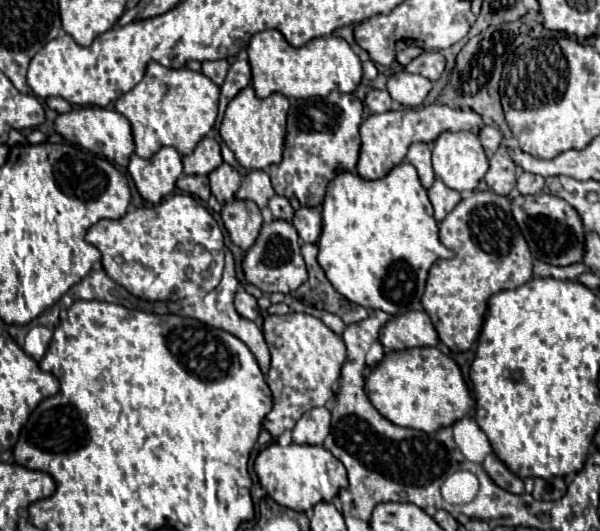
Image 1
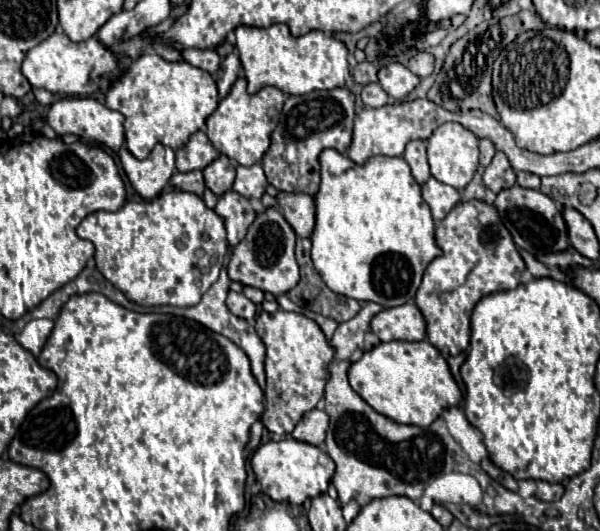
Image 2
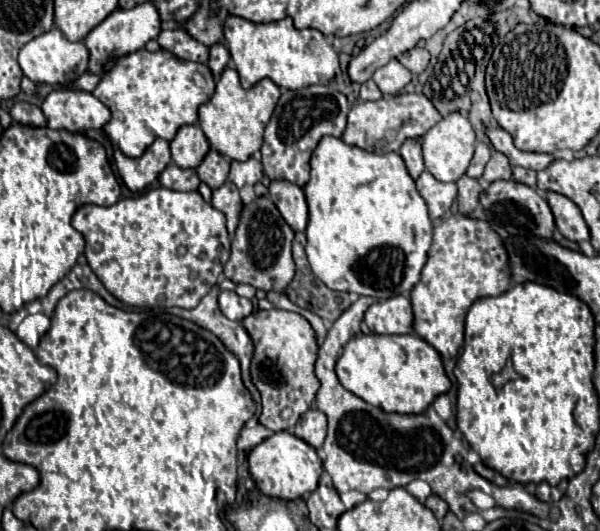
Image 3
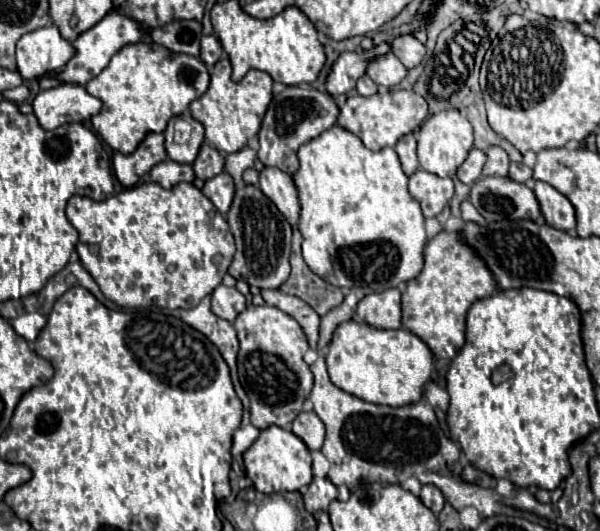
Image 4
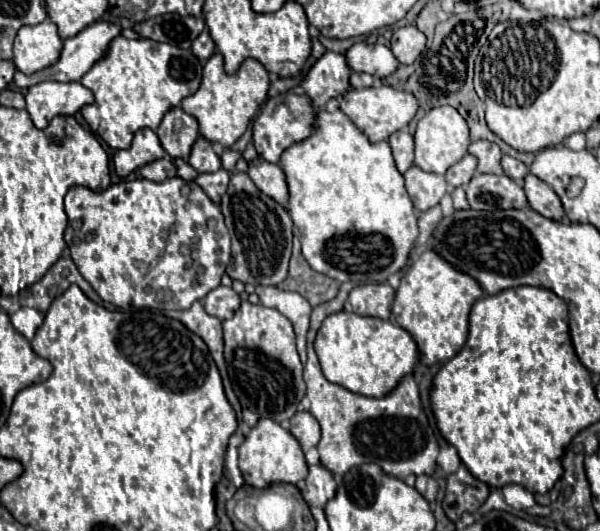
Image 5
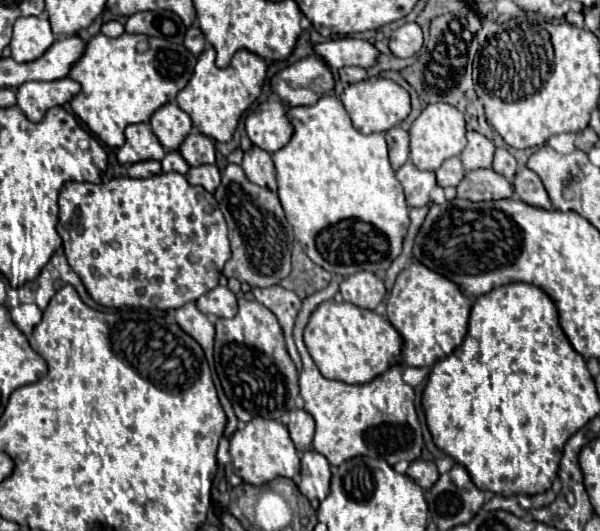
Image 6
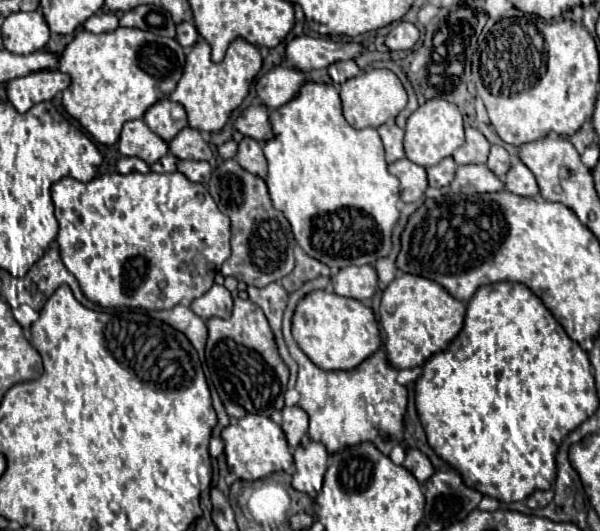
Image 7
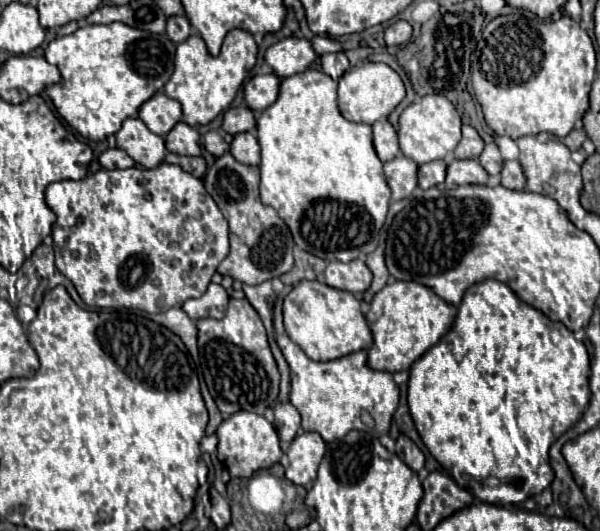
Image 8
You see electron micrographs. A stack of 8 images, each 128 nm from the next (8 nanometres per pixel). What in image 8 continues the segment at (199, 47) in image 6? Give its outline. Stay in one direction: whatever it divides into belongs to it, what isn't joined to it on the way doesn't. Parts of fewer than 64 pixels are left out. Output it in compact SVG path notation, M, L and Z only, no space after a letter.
M176 16L176 18L168 18L168 26L166 26L166 36L172 38L172 42L180 44L184 42L188 36L192 34L190 22L186 16Z

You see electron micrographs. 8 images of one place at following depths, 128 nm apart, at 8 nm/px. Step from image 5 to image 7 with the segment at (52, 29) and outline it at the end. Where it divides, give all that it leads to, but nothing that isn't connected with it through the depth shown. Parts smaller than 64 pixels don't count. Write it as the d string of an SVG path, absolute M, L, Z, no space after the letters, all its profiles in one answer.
M40 10L16 12L6 18L2 38L4 38L4 48L8 52L32 54L48 44L50 28Z

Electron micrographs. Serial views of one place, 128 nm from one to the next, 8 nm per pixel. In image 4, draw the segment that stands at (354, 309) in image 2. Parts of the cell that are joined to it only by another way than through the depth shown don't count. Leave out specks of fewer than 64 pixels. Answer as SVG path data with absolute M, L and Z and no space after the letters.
M294 228L294 238L292 238L292 256L290 256L290 264L292 264L292 274L290 278L284 282L284 286L280 286L282 292L290 294L290 296L298 296L300 300L304 300L308 306L312 306L320 316L328 314L332 308L340 306L340 302L344 300L344 292L328 282L324 282L322 278L318 278L304 262L302 258L302 234L298 228Z

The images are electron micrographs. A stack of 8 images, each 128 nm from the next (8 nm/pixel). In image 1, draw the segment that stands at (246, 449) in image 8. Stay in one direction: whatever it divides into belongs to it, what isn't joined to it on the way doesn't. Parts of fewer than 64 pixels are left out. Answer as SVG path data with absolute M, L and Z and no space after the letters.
M274 442L258 454L254 462L254 472L258 474L260 484L278 504L288 506L296 512L308 512L318 502L330 502L334 496L338 496L340 490L348 488L344 464L334 458L324 446L290 444L284 448Z

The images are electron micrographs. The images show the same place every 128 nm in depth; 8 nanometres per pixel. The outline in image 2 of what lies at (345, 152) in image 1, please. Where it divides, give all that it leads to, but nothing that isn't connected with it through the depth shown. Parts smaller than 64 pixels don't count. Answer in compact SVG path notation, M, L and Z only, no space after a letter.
M346 88L314 90L304 96L288 96L276 130L272 132L272 146L262 158L262 168L268 182L280 192L316 196L320 186L320 152L336 148L346 152L352 144L354 126L354 94Z

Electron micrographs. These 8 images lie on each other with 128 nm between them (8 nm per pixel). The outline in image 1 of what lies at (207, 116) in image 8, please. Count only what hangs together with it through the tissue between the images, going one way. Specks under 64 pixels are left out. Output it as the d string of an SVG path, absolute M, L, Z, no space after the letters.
M244 88L226 108L220 134L226 146L234 152L236 160L248 170L266 170L282 162L282 152L286 144L286 114L288 98L282 94L272 94L264 100L256 98L254 88Z

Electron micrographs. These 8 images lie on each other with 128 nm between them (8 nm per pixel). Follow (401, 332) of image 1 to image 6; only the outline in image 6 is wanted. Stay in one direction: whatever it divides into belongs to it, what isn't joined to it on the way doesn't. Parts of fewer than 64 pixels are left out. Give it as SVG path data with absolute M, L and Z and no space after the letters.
M360 272L344 278L344 282L340 284L340 294L344 302L366 310L376 310L386 296L386 288L376 274Z

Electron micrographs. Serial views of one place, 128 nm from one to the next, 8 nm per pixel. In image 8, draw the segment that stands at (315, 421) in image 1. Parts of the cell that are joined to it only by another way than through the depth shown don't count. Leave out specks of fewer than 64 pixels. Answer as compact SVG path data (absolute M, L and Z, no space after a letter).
M278 404L274 406L274 426L278 430L280 440L292 442L300 430L300 412L292 404Z

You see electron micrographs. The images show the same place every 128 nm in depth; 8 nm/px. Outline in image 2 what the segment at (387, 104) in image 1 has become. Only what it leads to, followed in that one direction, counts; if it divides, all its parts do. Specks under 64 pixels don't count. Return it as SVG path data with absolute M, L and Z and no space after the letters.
M366 84L362 88L362 102L372 108L380 108L388 104L388 94L382 90L380 84Z

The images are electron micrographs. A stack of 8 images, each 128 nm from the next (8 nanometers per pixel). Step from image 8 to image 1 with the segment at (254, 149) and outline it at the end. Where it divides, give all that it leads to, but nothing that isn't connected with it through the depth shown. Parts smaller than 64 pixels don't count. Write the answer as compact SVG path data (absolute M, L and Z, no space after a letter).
M300 208L296 210L294 216L294 228L298 230L300 238L304 242L316 244L320 238L320 230L322 230L322 214L318 208Z

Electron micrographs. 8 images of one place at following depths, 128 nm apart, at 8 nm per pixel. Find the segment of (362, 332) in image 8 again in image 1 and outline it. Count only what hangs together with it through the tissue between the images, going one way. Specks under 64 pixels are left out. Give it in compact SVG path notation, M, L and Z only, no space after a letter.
M438 348L388 352L384 360L368 372L366 394L374 408L392 424L422 430L428 434L470 416L476 406L458 364Z

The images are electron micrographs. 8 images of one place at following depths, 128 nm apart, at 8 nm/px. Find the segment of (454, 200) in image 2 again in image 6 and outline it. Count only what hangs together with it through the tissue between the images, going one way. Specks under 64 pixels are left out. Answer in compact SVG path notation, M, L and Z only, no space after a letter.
M406 162L398 172L396 178L402 182L404 186L404 194L406 194L406 202L410 208L418 208L418 206L428 206L430 200L430 192L432 188L436 188L436 174L434 172L424 172L418 170L412 162Z

